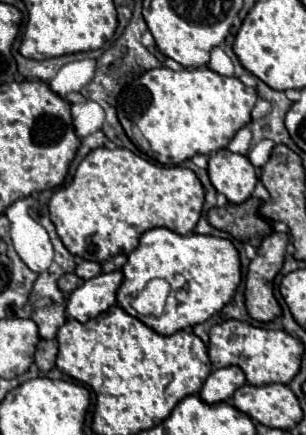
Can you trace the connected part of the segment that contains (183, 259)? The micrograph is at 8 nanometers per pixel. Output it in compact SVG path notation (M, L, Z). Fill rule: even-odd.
M152 228L140 236L138 246L128 254L128 262L122 266L124 280L118 288L116 300L124 312L142 320L148 328L158 334L170 336L178 330L196 326L206 322L212 314L222 310L228 304L242 280L240 274L240 258L234 244L226 238L202 236L202 234L186 234L180 236L168 228ZM154 278L168 280L172 286L172 294L166 302L166 308L160 316L144 316L138 314L130 302L146 288L146 284Z

